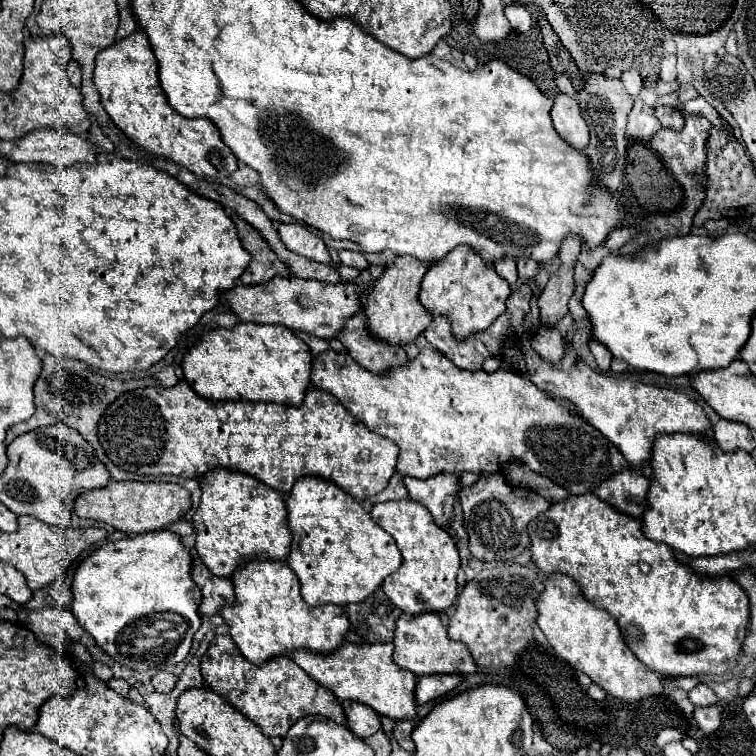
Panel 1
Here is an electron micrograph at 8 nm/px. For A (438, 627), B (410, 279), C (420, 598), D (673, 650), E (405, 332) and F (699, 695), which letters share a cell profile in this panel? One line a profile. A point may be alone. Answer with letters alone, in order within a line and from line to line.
A
B E
C
D
F

